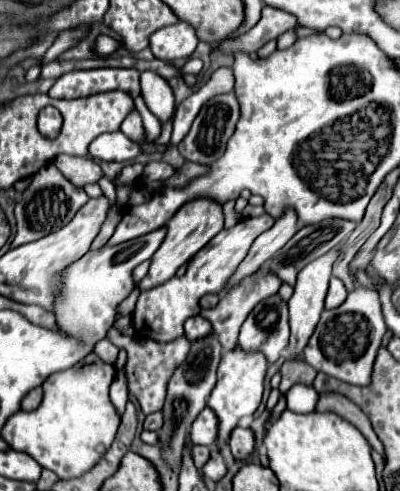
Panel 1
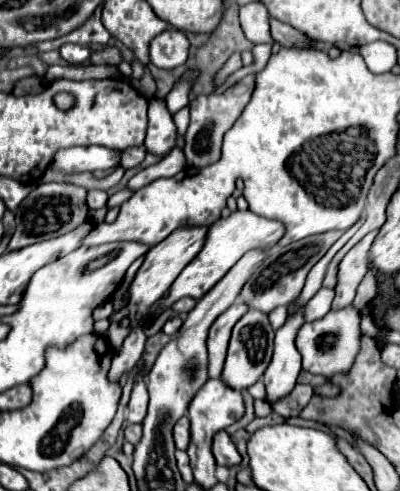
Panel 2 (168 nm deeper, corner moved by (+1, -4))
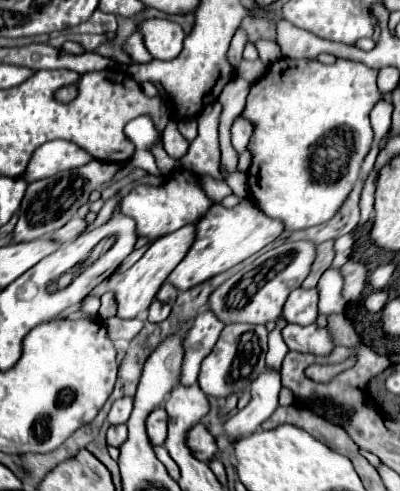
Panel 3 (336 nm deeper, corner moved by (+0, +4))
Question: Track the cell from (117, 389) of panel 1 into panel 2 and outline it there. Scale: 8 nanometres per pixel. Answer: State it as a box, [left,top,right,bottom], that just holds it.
[109,326,147,382]

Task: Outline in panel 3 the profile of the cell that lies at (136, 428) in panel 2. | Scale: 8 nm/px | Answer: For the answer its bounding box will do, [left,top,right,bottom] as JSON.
[106,426,126,448]

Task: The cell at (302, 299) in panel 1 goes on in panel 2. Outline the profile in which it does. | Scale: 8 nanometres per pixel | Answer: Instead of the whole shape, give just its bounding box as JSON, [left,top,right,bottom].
[265,306,305,402]

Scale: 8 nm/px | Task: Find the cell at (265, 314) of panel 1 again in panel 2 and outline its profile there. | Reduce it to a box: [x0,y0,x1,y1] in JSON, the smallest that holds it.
[221,310,275,390]

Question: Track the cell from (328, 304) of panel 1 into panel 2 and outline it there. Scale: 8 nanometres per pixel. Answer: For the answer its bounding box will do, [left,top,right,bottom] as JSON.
[305,286,335,322]

